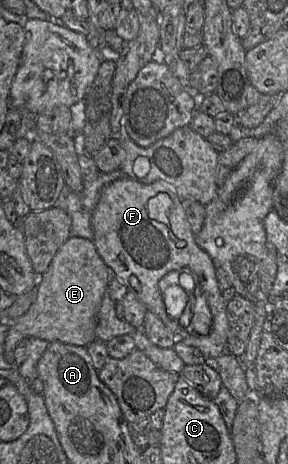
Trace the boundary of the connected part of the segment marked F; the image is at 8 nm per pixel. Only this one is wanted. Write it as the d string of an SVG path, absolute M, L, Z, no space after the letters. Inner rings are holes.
M130 178L115 180L104 187L101 192L98 203L91 217L93 229L93 243L96 250L114 274L127 288L133 293L146 309L157 315L166 327L175 336L175 341L182 342L185 345L199 349L204 357L205 363L215 369L215 360L228 353L228 318L226 311L226 302L223 300L219 285L217 282L216 267L211 257L201 249L193 234L185 211L182 207L182 199L168 183L157 180L150 184L140 183ZM188 269L196 278L193 284L193 292L196 295L196 304L190 305L195 312L207 309L211 316L211 331L206 336L198 334L189 334L188 326L182 327L177 318L169 314L169 308L163 301L159 289L160 279L170 271Z

